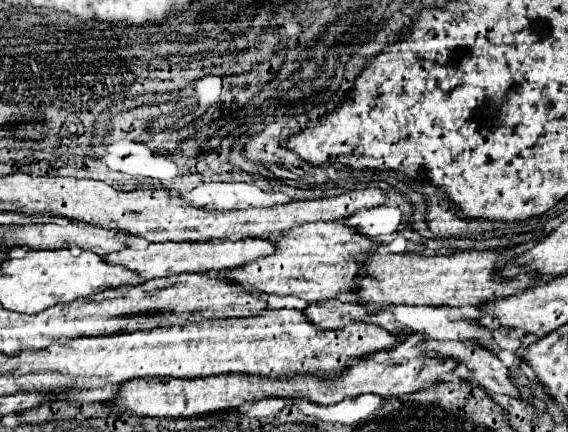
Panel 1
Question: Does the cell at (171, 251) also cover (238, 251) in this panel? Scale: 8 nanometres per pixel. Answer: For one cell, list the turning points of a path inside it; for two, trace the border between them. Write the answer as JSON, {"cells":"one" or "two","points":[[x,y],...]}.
{"cells":"one","points":[[205,259]]}

